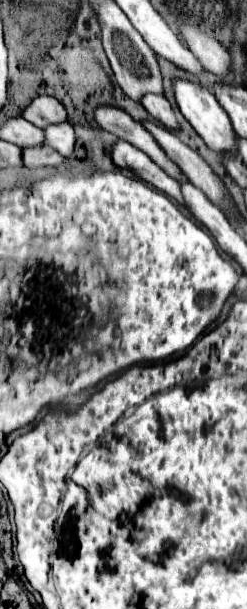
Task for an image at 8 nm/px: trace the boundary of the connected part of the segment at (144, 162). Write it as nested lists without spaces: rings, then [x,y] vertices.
[[[119,139],[115,145],[113,145],[113,163],[121,169],[131,169],[135,171],[145,183],[157,187],[159,191],[171,195],[173,199],[177,199],[179,203],[181,201],[181,189],[177,185],[177,181],[173,177],[169,177],[159,165],[155,165],[141,149],[137,149],[135,145]]]

